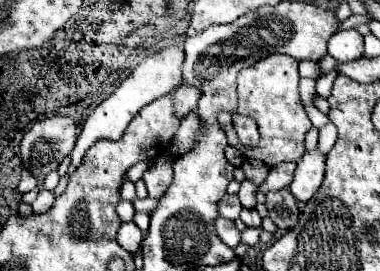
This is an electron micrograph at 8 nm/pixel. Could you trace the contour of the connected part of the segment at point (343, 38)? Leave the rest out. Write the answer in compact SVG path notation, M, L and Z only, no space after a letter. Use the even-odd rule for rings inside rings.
M357 29L337 31L329 39L329 55L341 63L363 57L363 35Z

